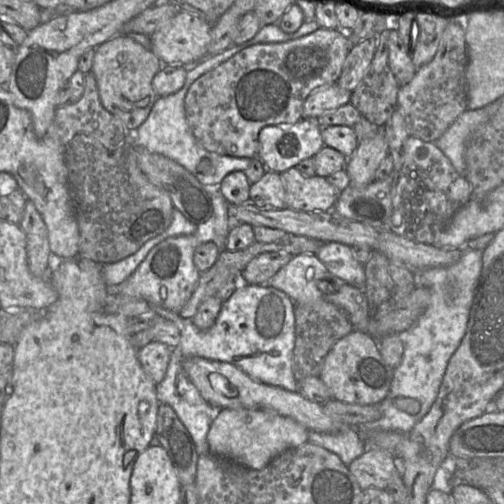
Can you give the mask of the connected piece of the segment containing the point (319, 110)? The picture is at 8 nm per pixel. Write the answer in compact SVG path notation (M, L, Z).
M337 83L313 91L303 104L303 118L318 118L327 111L332 111L350 102L352 93Z

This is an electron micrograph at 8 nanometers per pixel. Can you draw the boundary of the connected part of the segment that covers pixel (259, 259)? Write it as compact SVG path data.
M284 251L263 252L247 264L241 272L242 278L249 284L265 284L292 258Z

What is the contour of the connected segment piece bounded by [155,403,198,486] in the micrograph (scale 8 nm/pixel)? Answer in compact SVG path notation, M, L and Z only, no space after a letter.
M159 404L155 435L167 451L181 485L195 483L198 454L194 440L167 404Z

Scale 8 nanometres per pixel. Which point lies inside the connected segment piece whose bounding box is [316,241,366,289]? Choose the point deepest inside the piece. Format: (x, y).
(338, 257)

